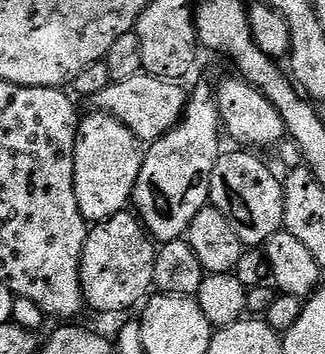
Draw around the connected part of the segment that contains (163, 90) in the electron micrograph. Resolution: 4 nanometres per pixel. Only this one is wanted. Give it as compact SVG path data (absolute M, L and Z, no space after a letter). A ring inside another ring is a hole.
M142 73L135 77L127 77L127 81L110 82L109 87L103 89L103 93L94 97L91 103L104 114L114 115L120 123L127 125L127 129L131 129L136 139L148 145L156 139L162 139L181 122L187 102L187 91L184 91L181 86L180 82Z

